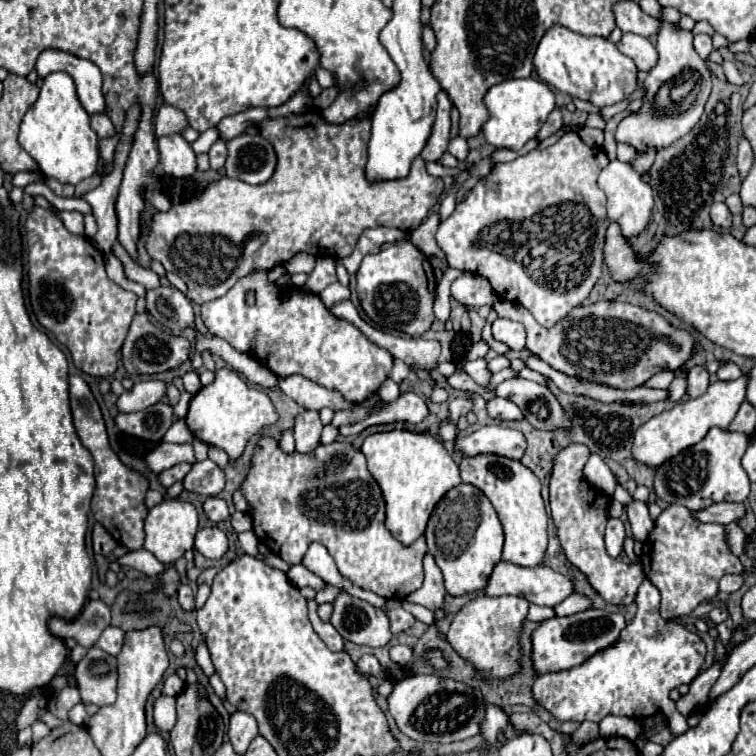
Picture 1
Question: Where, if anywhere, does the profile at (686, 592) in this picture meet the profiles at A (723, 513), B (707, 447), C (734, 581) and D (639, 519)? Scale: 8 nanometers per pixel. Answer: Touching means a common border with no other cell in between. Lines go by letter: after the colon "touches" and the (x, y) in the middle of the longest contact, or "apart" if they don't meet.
A: touches (705, 522)
B: touches (680, 505)
C: touches (722, 576)
D: touches (650, 532)

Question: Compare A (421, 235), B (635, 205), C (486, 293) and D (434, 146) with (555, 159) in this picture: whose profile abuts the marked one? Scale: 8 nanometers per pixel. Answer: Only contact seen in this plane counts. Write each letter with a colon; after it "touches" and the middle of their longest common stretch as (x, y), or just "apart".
A: touches (439, 246)
B: touches (603, 191)
C: touches (487, 280)
D: apart

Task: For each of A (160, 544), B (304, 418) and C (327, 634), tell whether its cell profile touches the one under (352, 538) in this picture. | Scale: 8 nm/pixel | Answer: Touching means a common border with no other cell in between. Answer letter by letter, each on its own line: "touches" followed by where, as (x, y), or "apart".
A: apart
B: touches (307, 453)
C: apart

